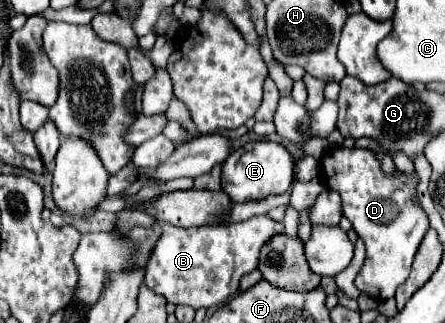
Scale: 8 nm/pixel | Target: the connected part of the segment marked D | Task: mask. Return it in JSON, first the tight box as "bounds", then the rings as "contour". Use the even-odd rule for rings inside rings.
{"bounds":[320,148,428,302],"contour":[[[356,148],[328,150],[320,160],[320,168],[322,182],[342,196],[344,216],[352,222],[356,234],[366,244],[366,260],[354,286],[378,302],[394,298],[396,288],[408,278],[414,254],[428,230],[426,212],[412,202],[418,178],[406,178],[404,174],[398,178],[386,178],[376,156],[370,150]],[[398,216],[402,216],[402,220],[396,220]]]}

